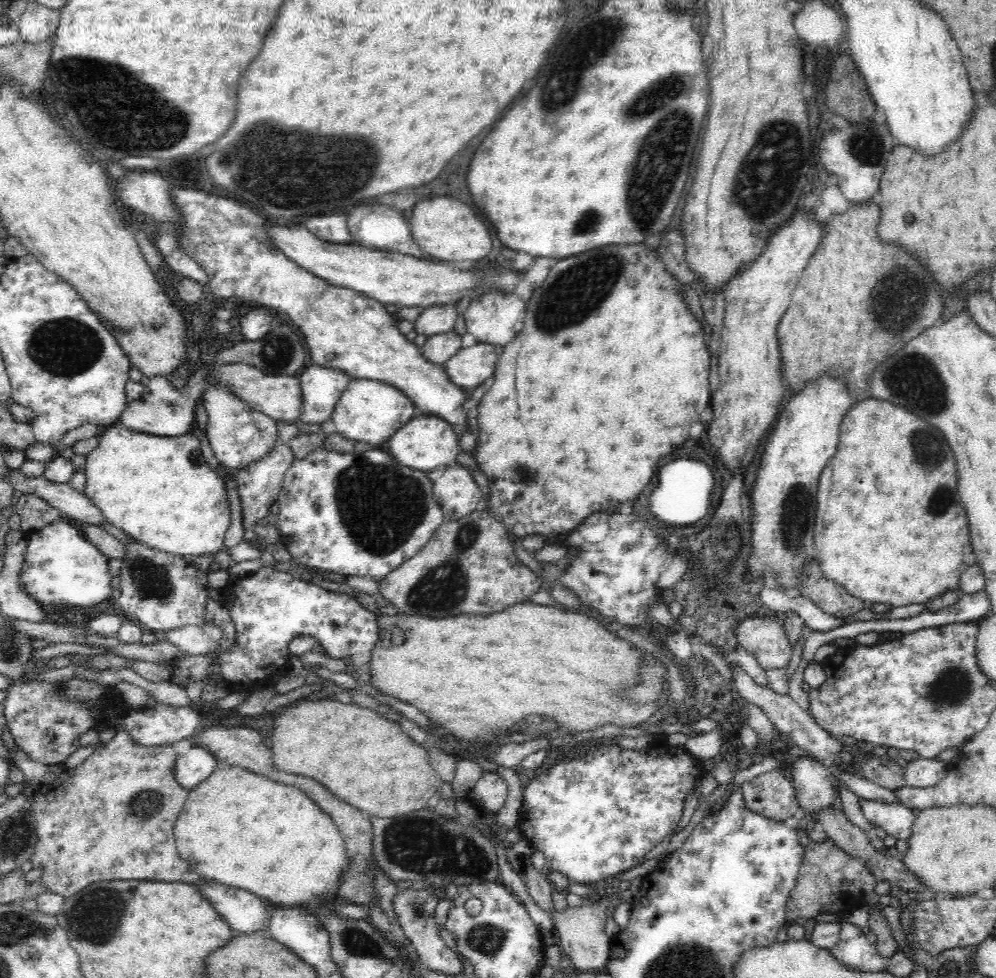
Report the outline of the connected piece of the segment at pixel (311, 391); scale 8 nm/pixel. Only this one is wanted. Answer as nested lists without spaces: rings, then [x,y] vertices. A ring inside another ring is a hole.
[[[318,365],[306,367],[298,380],[303,410],[298,424],[321,424],[332,417],[337,401],[353,378],[344,371]]]

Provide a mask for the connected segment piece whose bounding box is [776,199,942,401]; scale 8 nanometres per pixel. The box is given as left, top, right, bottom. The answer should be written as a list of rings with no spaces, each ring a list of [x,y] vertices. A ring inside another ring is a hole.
[[[871,199],[863,203],[849,203],[846,212],[832,214],[828,218],[820,248],[800,276],[792,304],[782,316],[776,334],[780,336],[780,358],[786,380],[784,387],[788,386],[792,392],[796,392],[808,376],[816,376],[816,372],[840,372],[840,376],[848,380],[854,400],[862,400],[868,393],[862,392],[868,390],[864,376],[868,376],[876,364],[882,364],[886,356],[892,356],[896,348],[901,348],[914,336],[924,332],[924,328],[934,324],[942,314],[942,292],[936,288],[936,282],[928,270],[902,248],[882,244],[878,240],[880,216],[878,202]]]

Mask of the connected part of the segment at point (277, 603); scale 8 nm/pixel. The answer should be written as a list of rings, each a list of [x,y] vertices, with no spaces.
[[[262,565],[262,570],[258,570],[252,578],[244,578],[242,582],[226,588],[226,598],[228,598],[230,616],[232,616],[236,636],[238,636],[238,642],[230,646],[232,650],[218,656],[220,674],[224,681],[228,682],[226,684],[228,692],[252,693],[268,685],[274,676],[282,675],[282,672],[288,668],[289,659],[292,656],[289,646],[295,636],[312,636],[317,640],[318,648],[336,660],[346,659],[356,654],[366,654],[373,650],[378,640],[377,616],[363,607],[356,597],[348,593],[323,589],[313,583],[296,579],[290,573],[270,570],[270,567],[266,565]]]

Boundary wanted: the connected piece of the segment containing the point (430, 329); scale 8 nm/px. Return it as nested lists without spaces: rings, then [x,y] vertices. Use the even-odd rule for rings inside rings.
[[[454,307],[424,308],[422,314],[414,321],[414,331],[426,336],[450,332],[454,328],[457,315],[457,308]]]

